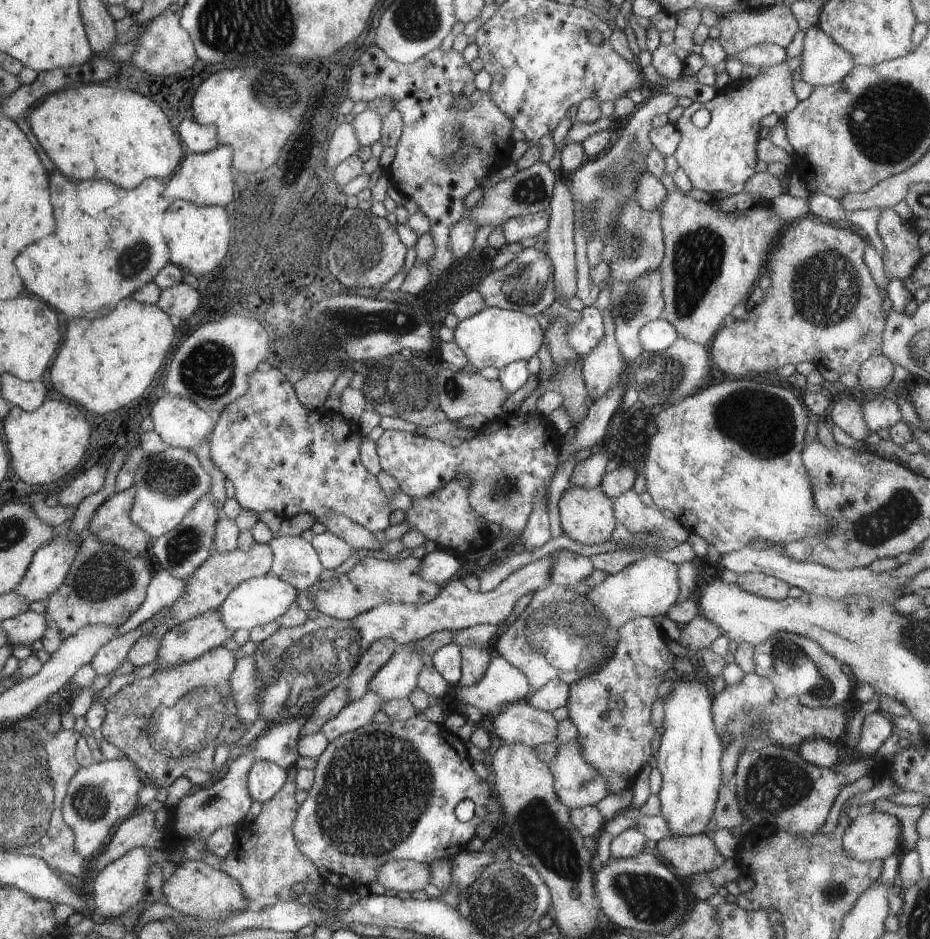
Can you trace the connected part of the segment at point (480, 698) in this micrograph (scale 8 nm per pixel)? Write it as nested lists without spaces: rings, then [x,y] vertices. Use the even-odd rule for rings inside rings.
[[[502,655],[496,656],[490,661],[485,672],[485,677],[476,684],[467,687],[452,687],[452,696],[458,700],[458,704],[476,707],[485,713],[491,710],[504,710],[504,704],[512,704],[518,701],[524,701],[531,694],[531,686],[526,675],[513,664],[510,664]]]

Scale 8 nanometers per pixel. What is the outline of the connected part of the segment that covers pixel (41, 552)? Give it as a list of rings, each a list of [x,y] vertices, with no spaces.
[[[67,524],[59,529],[60,532],[52,542],[35,552],[26,576],[13,590],[27,603],[46,600],[66,580],[79,550],[78,544],[66,539],[69,526]]]

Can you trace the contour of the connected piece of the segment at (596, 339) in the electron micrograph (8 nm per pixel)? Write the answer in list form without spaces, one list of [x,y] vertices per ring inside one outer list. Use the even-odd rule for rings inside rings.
[[[594,306],[585,307],[581,313],[582,320],[577,324],[569,324],[567,334],[568,342],[577,354],[574,358],[576,362],[582,362],[583,358],[598,346],[605,335],[603,314],[600,309]]]

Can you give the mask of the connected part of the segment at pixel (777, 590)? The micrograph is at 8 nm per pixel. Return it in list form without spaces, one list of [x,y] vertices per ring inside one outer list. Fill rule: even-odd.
[[[742,573],[736,583],[742,590],[773,601],[784,600],[791,588],[782,579],[766,573]]]

